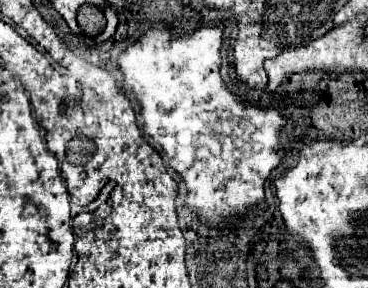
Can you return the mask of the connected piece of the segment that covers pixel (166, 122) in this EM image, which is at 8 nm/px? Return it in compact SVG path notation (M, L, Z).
M155 25L135 45L131 45L121 57L119 67L125 73L125 89L131 89L141 103L143 127L165 151L169 165L183 177L187 185L185 205L193 217L221 223L229 215L247 213L255 205L263 203L263 183L271 169L281 161L279 129L285 123L275 109L261 111L247 103L241 103L221 81L221 27L201 27L191 35L177 37L169 29Z

